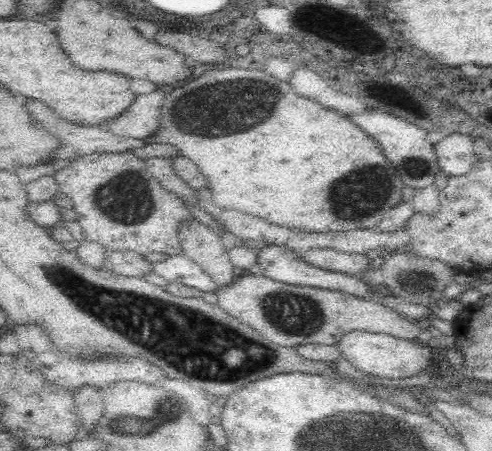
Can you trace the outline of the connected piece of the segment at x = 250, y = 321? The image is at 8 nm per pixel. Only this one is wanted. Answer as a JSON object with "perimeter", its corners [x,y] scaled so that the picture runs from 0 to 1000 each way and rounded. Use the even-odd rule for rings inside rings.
{"perimeter":[[[488,610],[467,632],[439,647],[441,676],[472,705],[510,723],[541,754],[565,767],[602,763],[681,765],[685,754],[715,734],[801,743],[841,752],[866,732],[858,710],[827,705],[774,670],[695,645],[577,630],[537,612]]]}

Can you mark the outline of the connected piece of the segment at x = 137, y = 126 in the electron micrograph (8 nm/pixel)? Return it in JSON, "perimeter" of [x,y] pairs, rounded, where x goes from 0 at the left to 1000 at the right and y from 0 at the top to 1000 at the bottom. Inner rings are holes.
{"perimeter":[[[321,197],[301,208],[278,208],[244,257],[205,271],[203,284],[252,306],[295,308],[321,284],[331,217],[333,204]]]}

